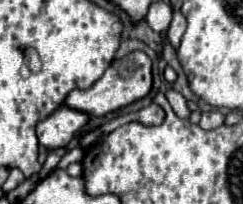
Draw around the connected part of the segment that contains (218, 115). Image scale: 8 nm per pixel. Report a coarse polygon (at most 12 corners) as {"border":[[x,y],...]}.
{"border":[[220,110],[202,112],[200,128],[214,130],[224,124]]}

